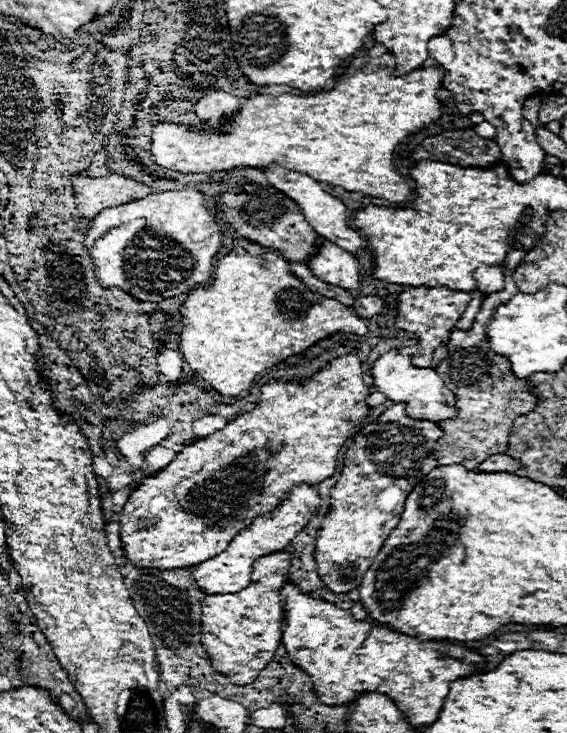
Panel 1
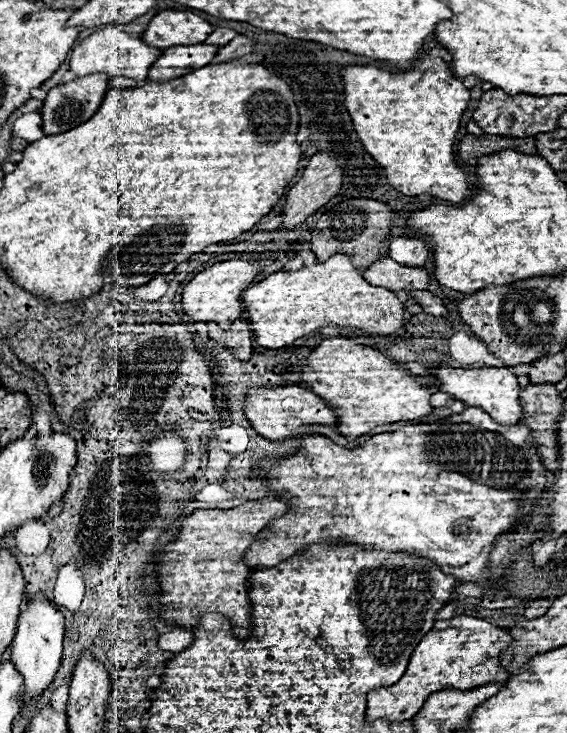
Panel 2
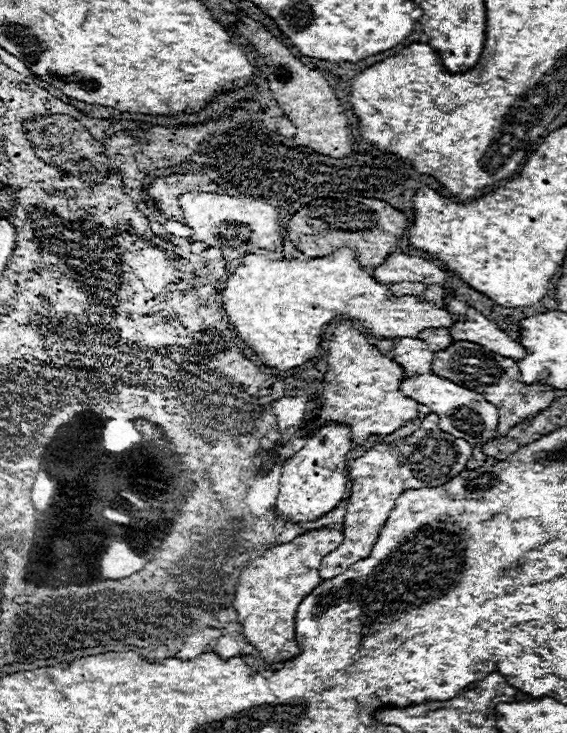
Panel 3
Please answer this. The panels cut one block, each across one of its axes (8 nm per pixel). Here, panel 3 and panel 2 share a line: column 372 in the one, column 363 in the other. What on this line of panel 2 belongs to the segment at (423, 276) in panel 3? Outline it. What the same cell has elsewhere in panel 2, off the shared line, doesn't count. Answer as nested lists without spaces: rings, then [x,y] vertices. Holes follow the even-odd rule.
[[[384,256],[376,260],[372,266],[362,270],[364,280],[368,284],[376,284],[388,290],[426,290],[428,286],[428,274],[422,268],[410,268],[404,264],[398,264],[390,256]]]

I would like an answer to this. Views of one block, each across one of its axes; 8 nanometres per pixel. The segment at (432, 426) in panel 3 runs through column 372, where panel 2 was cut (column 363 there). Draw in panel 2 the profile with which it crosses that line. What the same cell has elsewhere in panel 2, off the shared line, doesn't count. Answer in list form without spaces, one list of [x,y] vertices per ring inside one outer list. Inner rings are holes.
[[[466,406],[462,412],[458,414],[452,414],[452,416],[446,416],[446,418],[440,418],[436,420],[434,424],[412,424],[412,426],[402,426],[400,430],[396,432],[386,432],[386,434],[376,434],[372,436],[364,446],[358,446],[354,450],[348,450],[344,446],[338,446],[334,444],[332,440],[320,436],[320,434],[302,434],[300,436],[300,446],[298,450],[288,456],[288,458],[262,458],[256,462],[254,470],[258,474],[260,480],[266,480],[266,484],[278,494],[278,498],[282,496],[282,500],[288,504],[288,514],[284,514],[282,518],[276,518],[272,524],[268,524],[268,528],[264,528],[262,532],[258,532],[256,540],[250,544],[248,552],[244,552],[244,564],[248,566],[258,566],[258,564],[264,564],[264,566],[276,566],[280,564],[282,560],[290,558],[292,554],[300,552],[302,548],[306,548],[308,544],[314,544],[314,542],[324,542],[324,540],[330,540],[330,542],[338,542],[338,540],[350,540],[352,544],[360,544],[360,546],[374,546],[378,550],[408,550],[408,552],[416,552],[424,558],[430,558],[434,560],[436,564],[444,566],[442,572],[446,574],[454,574],[458,576],[458,580],[462,582],[474,582],[474,584],[484,584],[484,582],[492,582],[492,584],[486,584],[486,586],[494,586],[498,584],[498,578],[488,578],[486,572],[486,564],[488,564],[488,554],[492,550],[492,542],[512,530],[512,526],[518,524],[518,516],[528,512],[532,500],[544,490],[544,484],[546,484],[546,468],[544,464],[540,462],[540,458],[536,456],[534,452],[534,446],[528,444],[528,436],[530,436],[530,428],[528,426],[504,426],[504,424],[496,424],[482,408],[472,408],[472,406]],[[462,468],[468,468],[468,474],[464,474]],[[478,484],[478,486],[476,486]],[[526,496],[524,502],[520,502],[520,498]],[[520,508],[520,510],[516,510]],[[468,564],[468,566],[466,566]]]

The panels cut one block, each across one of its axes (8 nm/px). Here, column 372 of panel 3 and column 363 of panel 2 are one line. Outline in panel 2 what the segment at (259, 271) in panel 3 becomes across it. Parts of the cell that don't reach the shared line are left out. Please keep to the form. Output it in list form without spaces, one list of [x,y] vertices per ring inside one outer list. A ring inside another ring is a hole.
[[[336,254],[324,264],[312,264],[312,266],[304,266],[300,270],[274,272],[270,276],[266,276],[264,280],[248,286],[244,290],[242,300],[244,300],[244,310],[248,314],[248,322],[252,326],[254,340],[262,348],[290,346],[294,340],[308,336],[308,334],[320,330],[322,326],[348,326],[348,328],[360,328],[366,336],[386,336],[386,334],[400,330],[406,324],[404,322],[406,310],[404,310],[404,304],[400,302],[400,298],[392,290],[386,290],[380,286],[370,286],[362,278],[362,270],[356,268],[352,264],[352,260],[344,254]]]

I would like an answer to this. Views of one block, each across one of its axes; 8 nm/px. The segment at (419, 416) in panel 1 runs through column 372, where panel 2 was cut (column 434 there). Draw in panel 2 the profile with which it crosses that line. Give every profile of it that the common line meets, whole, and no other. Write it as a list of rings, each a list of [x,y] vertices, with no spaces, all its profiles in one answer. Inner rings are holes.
[[[436,364],[428,368],[428,376],[434,378],[434,382],[428,382],[432,390],[446,392],[454,396],[456,400],[464,402],[466,406],[480,406],[484,412],[488,412],[498,424],[516,424],[522,418],[520,404],[518,404],[518,394],[520,386],[516,376],[504,366],[504,368],[494,368],[494,366],[484,366],[484,368],[452,368],[446,364]]]

